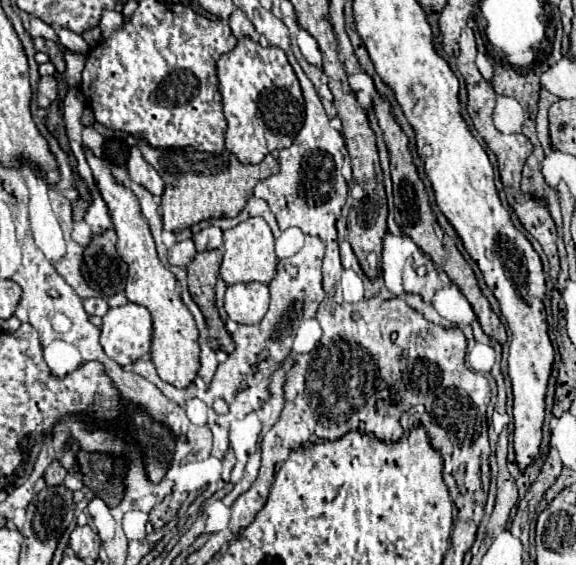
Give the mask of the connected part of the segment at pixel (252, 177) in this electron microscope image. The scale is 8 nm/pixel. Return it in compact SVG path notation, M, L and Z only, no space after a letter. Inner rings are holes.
M141 138L137 146L143 152L145 160L165 180L161 210L163 210L163 228L169 232L185 230L201 220L207 220L207 218L221 218L221 216L233 218L233 216L237 216L245 208L249 196L253 194L253 186L259 180L279 172L279 162L271 154L267 154L261 164L253 166L253 164L241 164L227 150L223 150L221 154L181 150L181 148L165 148L163 150L163 148L149 146L145 138ZM195 166L215 166L217 174L195 172Z

